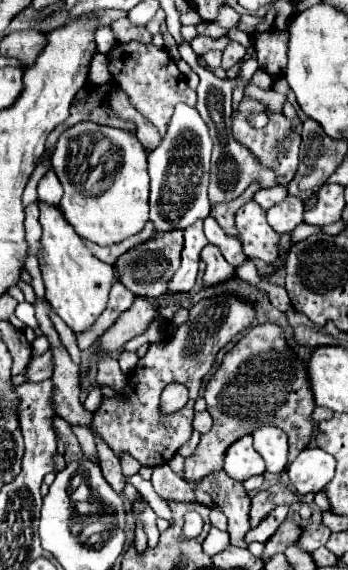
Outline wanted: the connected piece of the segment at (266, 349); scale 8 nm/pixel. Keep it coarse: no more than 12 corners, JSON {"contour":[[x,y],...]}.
{"contour":[[275,324],[225,354],[203,398],[213,428],[185,478],[221,470],[253,420],[289,436],[289,462],[311,442],[305,364]]}

